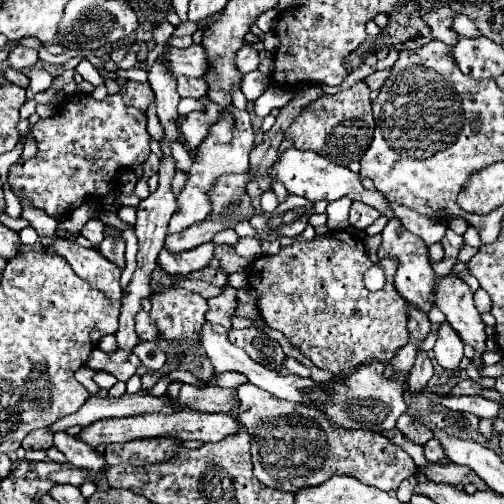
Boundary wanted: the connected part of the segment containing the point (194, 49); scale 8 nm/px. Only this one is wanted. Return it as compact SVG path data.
M193 44L189 48L165 46L161 52L161 58L165 60L165 64L169 64L169 70L175 76L201 78L207 70L207 58L201 44Z

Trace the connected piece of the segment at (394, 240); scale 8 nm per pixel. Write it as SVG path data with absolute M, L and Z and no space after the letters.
M397 218L389 220L387 226L381 232L383 236L383 244L379 248L379 258L397 258L399 266L395 272L395 288L397 292L413 306L417 306L423 312L429 312L433 306L433 282L435 282L435 272L429 264L427 258L427 246L419 236L413 236Z

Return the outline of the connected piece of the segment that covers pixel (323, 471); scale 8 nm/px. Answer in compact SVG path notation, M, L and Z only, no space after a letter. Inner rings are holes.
M249 382L239 386L237 392L241 400L239 420L251 434L253 472L273 490L297 494L301 488L323 484L335 472L351 474L365 484L399 488L405 478L415 474L413 458L379 432L337 428L329 424L321 410L279 400Z

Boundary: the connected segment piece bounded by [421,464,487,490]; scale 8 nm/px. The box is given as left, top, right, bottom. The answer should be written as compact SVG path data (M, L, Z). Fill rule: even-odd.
M429 464L427 468L421 468L433 482L441 482L441 484L461 484L461 486L467 486L467 484L473 484L477 490L485 490L487 486L481 484L481 478L475 476L475 472L471 468L465 468L465 466L459 466L459 464Z

